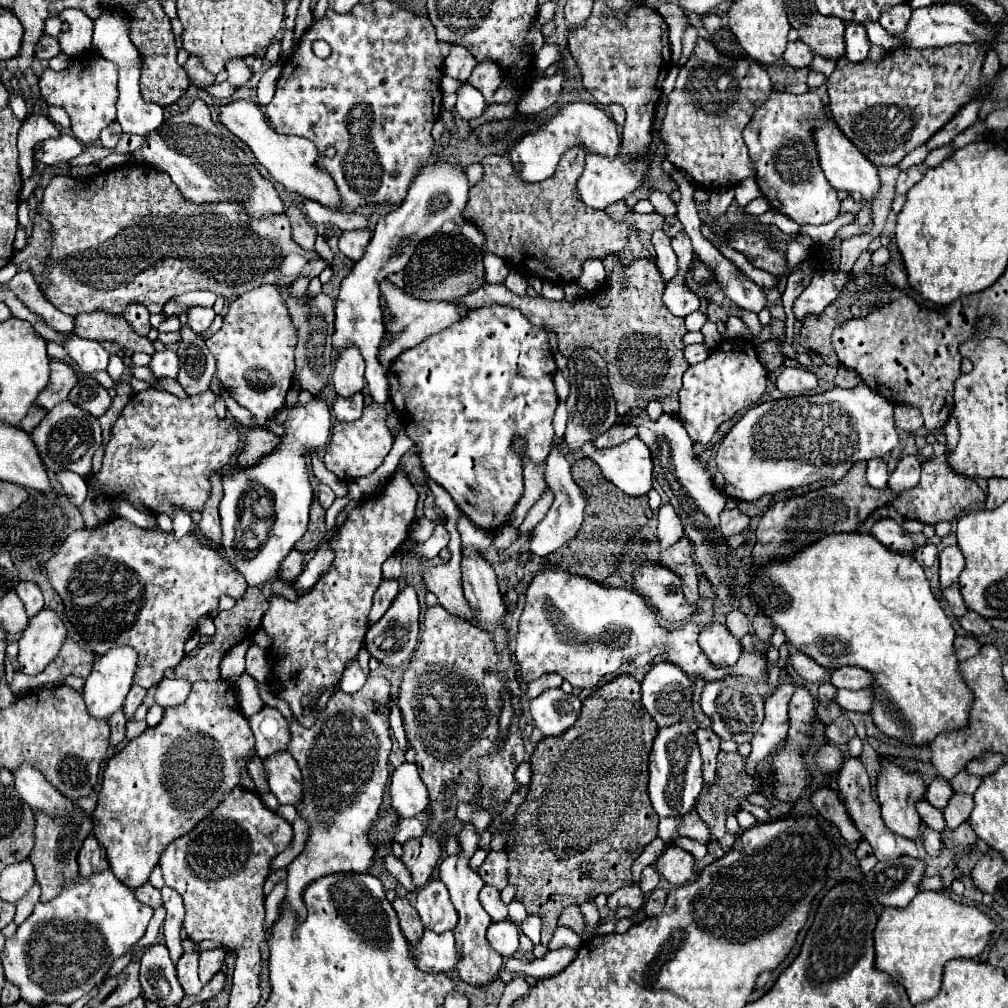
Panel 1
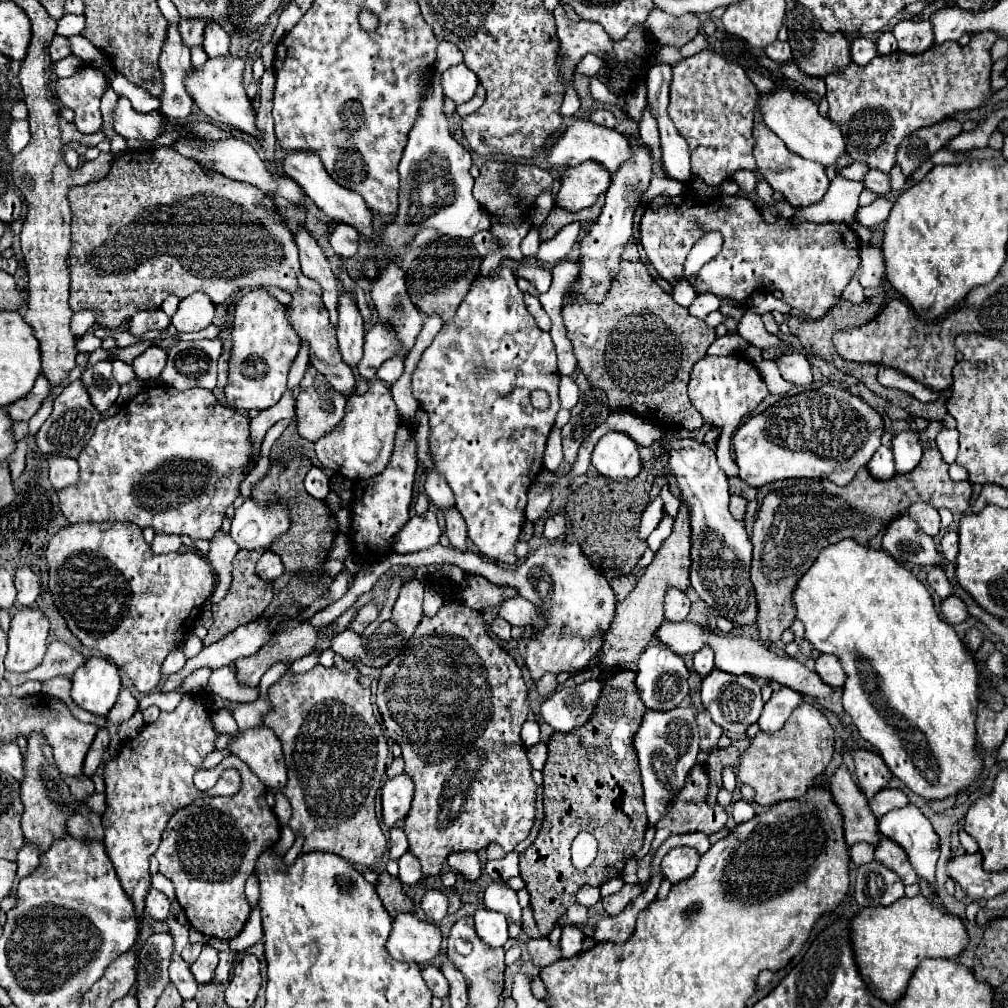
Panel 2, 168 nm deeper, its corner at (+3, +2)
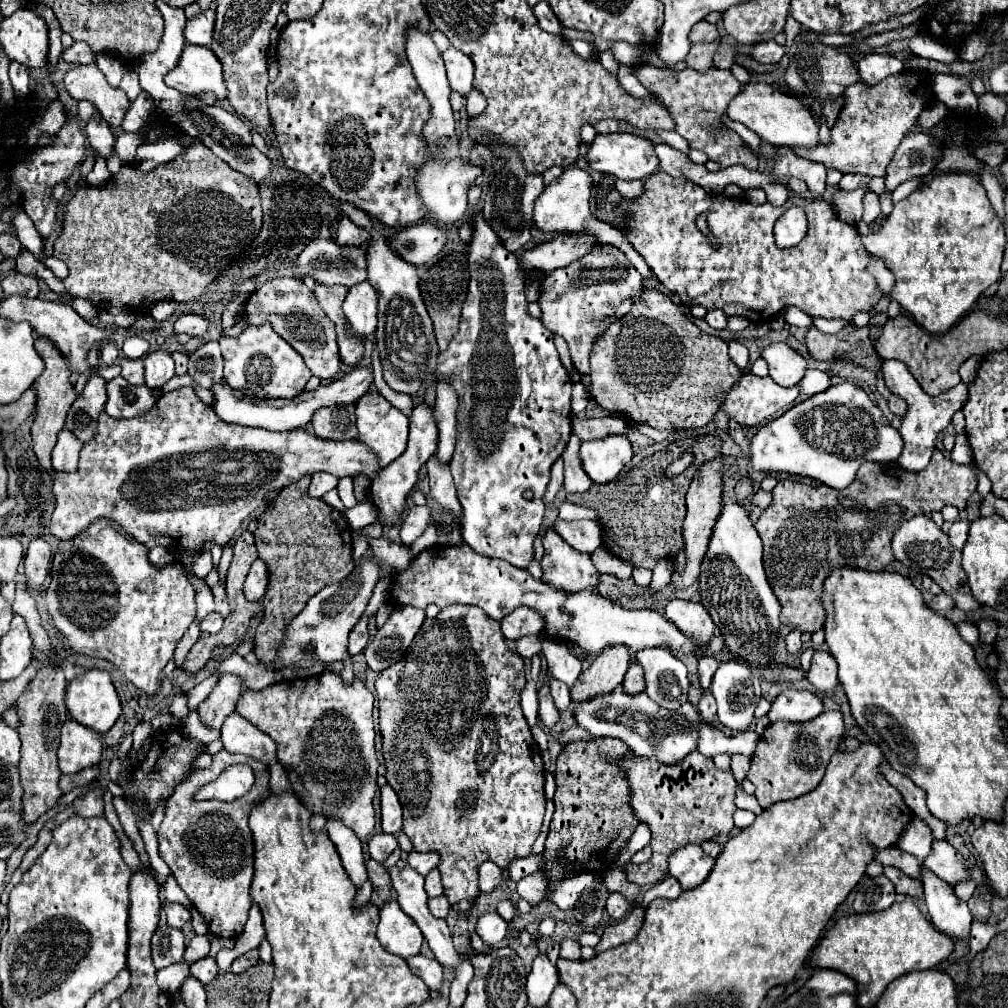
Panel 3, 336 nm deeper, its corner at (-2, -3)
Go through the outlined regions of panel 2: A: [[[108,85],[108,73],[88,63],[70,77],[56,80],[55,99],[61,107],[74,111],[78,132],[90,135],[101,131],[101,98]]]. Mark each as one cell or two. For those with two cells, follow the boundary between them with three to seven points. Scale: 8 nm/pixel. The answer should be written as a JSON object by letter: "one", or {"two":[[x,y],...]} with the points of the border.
{"A":"one"}

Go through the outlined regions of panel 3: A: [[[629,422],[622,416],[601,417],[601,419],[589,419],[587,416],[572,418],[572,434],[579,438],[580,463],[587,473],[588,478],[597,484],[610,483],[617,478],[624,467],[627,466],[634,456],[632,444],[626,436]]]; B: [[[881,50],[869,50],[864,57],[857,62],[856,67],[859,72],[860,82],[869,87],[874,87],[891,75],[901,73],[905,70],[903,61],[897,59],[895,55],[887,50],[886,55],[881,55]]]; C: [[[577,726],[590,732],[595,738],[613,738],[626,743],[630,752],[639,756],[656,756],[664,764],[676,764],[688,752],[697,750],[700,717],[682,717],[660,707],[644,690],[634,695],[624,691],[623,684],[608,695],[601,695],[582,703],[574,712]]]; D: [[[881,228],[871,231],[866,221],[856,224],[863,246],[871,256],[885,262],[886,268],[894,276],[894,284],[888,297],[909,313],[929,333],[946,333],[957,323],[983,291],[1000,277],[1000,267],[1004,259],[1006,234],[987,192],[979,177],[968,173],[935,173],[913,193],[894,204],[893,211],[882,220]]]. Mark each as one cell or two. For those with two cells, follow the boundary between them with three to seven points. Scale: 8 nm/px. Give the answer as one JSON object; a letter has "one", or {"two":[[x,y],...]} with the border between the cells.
{"A":{"two":[[625,435],[610,434],[582,442]]},"B":"one","C":"one","D":"one"}

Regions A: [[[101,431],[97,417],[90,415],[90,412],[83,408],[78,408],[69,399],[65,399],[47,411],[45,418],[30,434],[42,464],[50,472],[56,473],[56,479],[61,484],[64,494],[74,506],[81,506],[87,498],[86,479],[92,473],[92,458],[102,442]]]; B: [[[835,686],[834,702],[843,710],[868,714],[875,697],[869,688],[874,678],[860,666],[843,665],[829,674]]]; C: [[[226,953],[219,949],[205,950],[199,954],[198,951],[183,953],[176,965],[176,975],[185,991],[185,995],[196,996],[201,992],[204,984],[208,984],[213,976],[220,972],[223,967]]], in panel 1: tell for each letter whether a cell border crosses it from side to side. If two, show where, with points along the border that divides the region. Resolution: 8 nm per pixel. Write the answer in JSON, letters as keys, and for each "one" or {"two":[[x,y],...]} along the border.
{"A":{"two":[[56,473],[61,470],[74,471],[85,479]]},"B":{"two":[[868,688],[864,687],[854,690],[836,689]]},"C":{"two":[[200,954],[197,960],[197,974],[198,979],[203,984]]}}

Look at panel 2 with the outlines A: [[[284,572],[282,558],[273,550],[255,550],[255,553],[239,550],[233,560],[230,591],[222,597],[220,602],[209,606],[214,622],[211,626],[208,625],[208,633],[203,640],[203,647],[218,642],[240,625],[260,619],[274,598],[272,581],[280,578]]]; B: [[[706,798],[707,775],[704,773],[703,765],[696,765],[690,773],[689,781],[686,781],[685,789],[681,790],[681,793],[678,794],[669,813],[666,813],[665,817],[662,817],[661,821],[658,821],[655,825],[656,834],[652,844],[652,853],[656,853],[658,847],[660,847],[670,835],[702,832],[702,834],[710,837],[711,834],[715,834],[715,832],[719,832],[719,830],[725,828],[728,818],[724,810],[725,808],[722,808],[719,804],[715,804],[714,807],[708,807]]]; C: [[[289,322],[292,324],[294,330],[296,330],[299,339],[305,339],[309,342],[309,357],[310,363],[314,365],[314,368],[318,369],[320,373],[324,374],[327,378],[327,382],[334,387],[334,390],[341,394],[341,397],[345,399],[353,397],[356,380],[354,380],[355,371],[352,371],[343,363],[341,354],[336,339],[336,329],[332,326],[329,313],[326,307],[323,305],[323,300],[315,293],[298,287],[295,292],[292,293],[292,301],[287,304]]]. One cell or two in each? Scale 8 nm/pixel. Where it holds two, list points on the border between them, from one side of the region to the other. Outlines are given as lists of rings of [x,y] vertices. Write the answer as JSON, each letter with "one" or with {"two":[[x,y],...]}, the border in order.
{"A":{"two":[[263,551],[256,562],[256,571],[263,578],[271,581]]},"B":"one","C":"one"}

